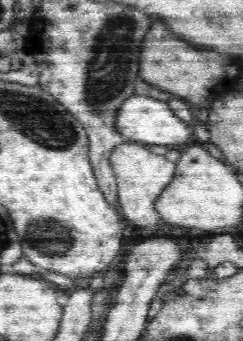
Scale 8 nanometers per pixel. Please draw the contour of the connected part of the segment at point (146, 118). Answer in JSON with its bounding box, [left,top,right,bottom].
[114,94,193,148]

